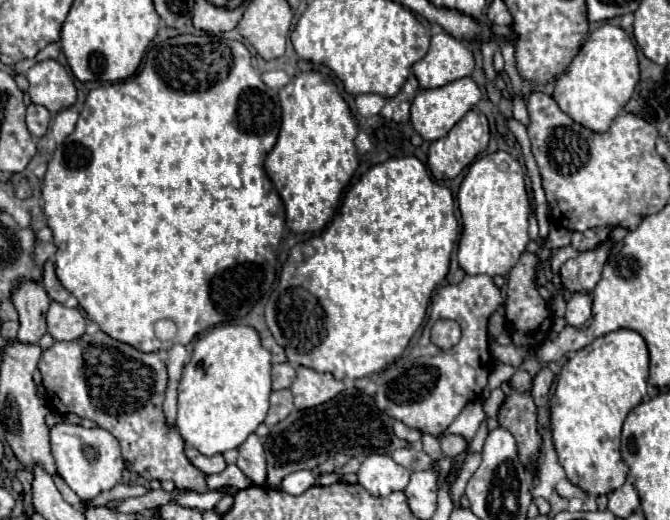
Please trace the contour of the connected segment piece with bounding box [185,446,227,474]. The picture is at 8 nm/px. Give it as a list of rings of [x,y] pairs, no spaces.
[[[185,446],[185,452],[189,456],[189,460],[199,468],[203,470],[205,474],[219,474],[225,470],[225,460],[223,460],[223,454],[215,454],[215,456],[203,456],[201,452],[197,452],[193,446]]]

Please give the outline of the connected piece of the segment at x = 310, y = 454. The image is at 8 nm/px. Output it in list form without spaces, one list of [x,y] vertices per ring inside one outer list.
[[[349,386],[333,400],[307,408],[295,410],[285,420],[275,424],[265,440],[267,456],[267,486],[277,486],[283,476],[297,470],[313,470],[323,464],[329,456],[341,452],[347,456],[369,456],[369,454],[391,454],[397,448],[407,446],[397,440],[391,428],[391,418],[375,406],[373,396]]]

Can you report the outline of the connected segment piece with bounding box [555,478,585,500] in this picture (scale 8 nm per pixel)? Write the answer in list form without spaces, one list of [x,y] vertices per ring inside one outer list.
[[[567,478],[565,480],[559,480],[557,482],[557,486],[555,486],[555,492],[559,494],[559,496],[563,496],[563,498],[575,498],[575,496],[579,496],[579,498],[583,498],[585,496],[585,492],[581,490],[581,488],[577,488],[577,486],[573,486]]]

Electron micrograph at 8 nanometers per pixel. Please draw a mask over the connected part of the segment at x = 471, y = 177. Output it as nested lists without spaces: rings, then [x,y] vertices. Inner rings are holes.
[[[501,150],[483,154],[469,166],[469,172],[461,182],[457,202],[463,222],[463,234],[457,246],[459,266],[467,274],[507,276],[529,244],[527,228],[531,204],[521,164]]]

